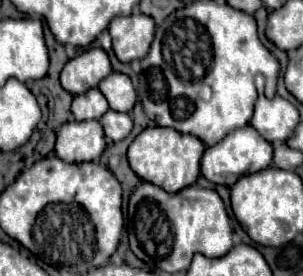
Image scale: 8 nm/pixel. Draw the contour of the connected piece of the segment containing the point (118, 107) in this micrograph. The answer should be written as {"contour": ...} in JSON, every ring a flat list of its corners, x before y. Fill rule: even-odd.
{"contour":[[112,73,104,81,100,81,98,89,108,99,108,105,112,111,130,113,136,103,136,91,128,75,124,73]]}

